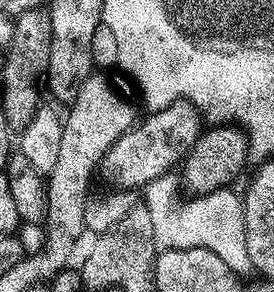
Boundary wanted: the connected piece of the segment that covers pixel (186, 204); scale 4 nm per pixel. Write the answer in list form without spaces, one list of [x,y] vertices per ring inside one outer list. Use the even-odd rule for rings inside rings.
[[[174,172],[156,178],[143,189],[143,203],[148,207],[153,222],[156,250],[178,251],[183,248],[206,248],[226,262],[238,275],[252,272],[247,252],[246,222],[243,221],[244,200],[230,188],[221,188],[211,194],[196,194],[187,199],[180,193],[183,185]]]

